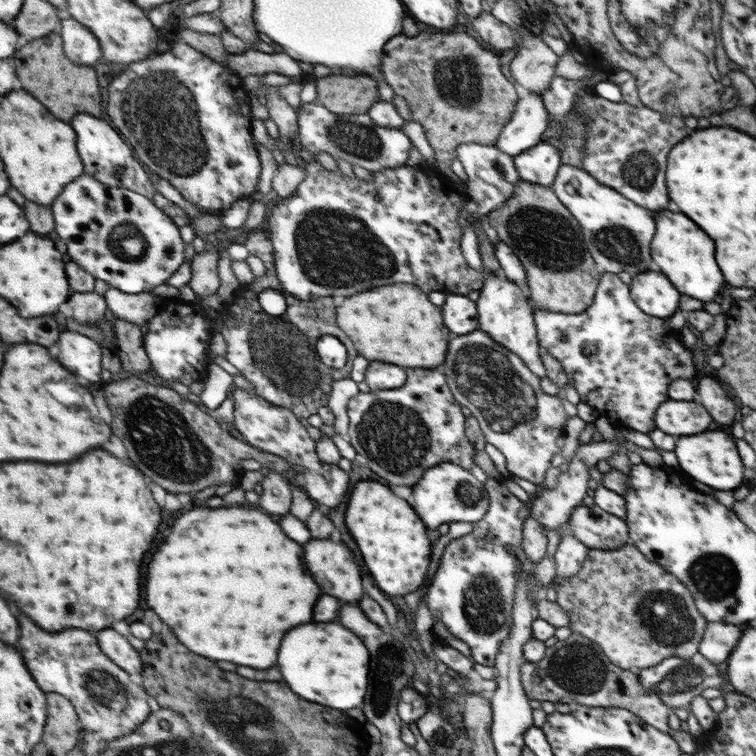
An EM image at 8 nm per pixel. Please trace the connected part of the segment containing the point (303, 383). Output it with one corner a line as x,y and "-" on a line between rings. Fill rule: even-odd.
273,266
265,268
265,274
253,278
250,283
240,283
231,300
217,312
225,314
221,336
225,340
225,359
239,370
239,374
251,384
255,396
262,397
269,404
290,409
295,416
307,418
317,414
317,409
326,406
331,383
348,378
351,360
355,350
349,338
335,326
335,300
318,297
309,301
299,300
285,292
279,284
-
273,288
285,298
285,311
279,316
271,316
259,306
259,292
-
320,336
334,336
345,344
349,352
349,362
340,369
327,367
321,363
316,353
316,343

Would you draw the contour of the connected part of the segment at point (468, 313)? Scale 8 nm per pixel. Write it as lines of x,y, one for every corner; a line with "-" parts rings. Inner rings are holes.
447,294
441,308
443,316
447,316
447,328
451,328
453,334
462,336
477,328
475,304
467,300
465,295

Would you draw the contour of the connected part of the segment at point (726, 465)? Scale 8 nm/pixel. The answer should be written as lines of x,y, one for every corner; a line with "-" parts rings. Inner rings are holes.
709,430
695,436
679,436
673,452
677,456
679,468
685,474
715,490
732,491
734,488
743,488
743,485
748,484
747,478
743,478
743,460
739,458
737,446
725,432

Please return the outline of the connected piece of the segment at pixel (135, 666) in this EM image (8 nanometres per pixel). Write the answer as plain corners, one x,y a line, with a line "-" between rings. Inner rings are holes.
115,627
105,628
105,630
89,628
89,632
95,632
103,652
106,652
106,655
110,656
121,668
126,669
127,673
142,675
143,657
140,651
135,650
133,644
125,638
125,634

